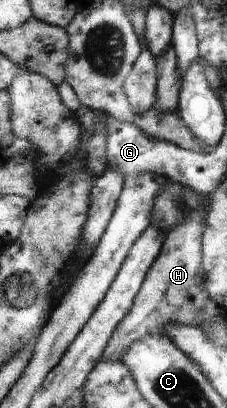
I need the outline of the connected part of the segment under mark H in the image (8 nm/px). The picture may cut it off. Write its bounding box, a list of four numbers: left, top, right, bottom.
[101,212,211,363]

